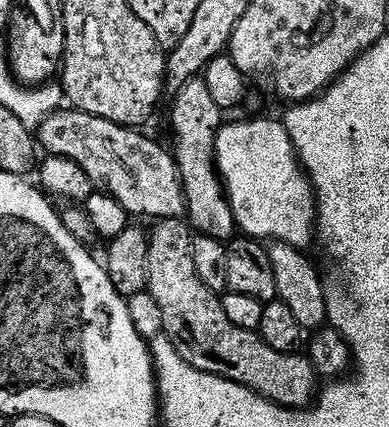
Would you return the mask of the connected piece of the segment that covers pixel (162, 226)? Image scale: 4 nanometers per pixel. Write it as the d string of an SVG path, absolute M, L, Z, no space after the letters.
M163 216L149 225L148 235L150 245L146 262L146 291L156 298L160 306L160 318L162 319L162 330L165 336L172 342L176 354L184 358L196 370L204 370L208 374L216 374L225 380L236 382L248 390L252 390L257 396L271 400L274 404L282 404L286 408L301 408L311 403L316 392L316 373L314 367L301 351L281 352L272 350L268 342L258 337L255 330L244 330L235 326L230 319L224 315L219 293L208 290L204 282L196 275L196 266L192 266L192 246L190 238L191 229L185 219L176 216Z

